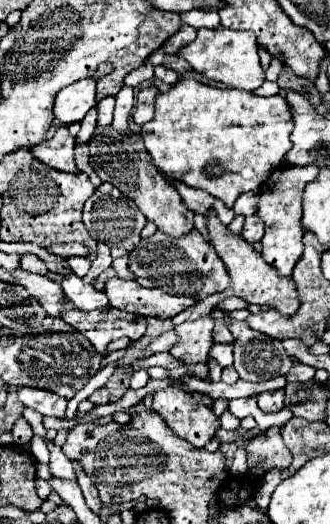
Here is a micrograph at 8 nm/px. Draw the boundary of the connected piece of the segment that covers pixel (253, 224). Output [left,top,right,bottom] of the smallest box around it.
[242,215,264,245]

